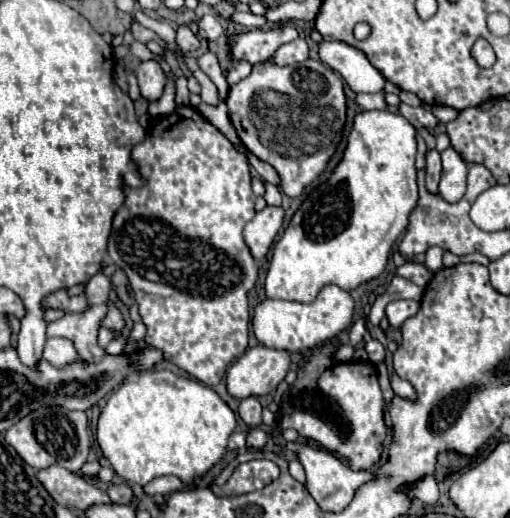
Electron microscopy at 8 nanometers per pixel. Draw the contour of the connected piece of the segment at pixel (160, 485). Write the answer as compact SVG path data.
M160 476L160 478L156 478L144 486L144 494L154 496L158 492L174 492L180 488L184 488L184 482L178 480L176 476Z

